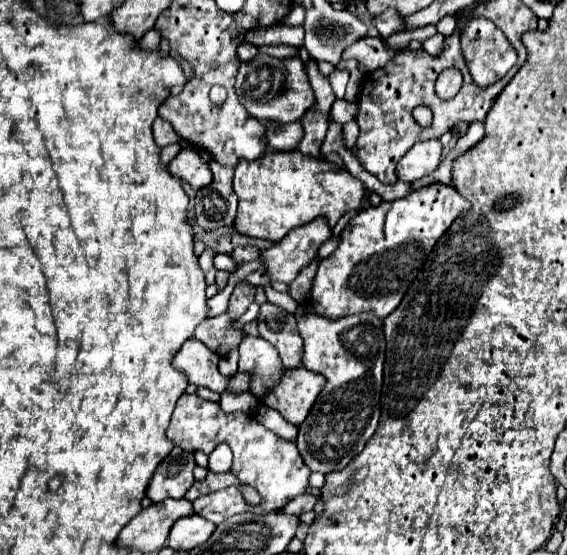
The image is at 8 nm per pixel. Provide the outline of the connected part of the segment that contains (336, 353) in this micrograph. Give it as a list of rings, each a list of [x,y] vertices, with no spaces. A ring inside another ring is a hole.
[[[303,302],[297,308],[295,318],[305,344],[303,366],[327,380],[307,420],[299,426],[295,442],[299,454],[313,472],[329,474],[345,468],[357,454],[361,454],[367,440],[377,430],[385,362],[383,320],[379,320],[373,312],[327,320],[311,308],[311,302]]]

